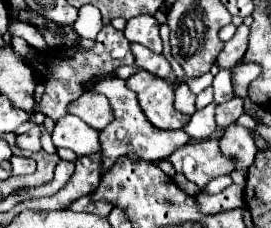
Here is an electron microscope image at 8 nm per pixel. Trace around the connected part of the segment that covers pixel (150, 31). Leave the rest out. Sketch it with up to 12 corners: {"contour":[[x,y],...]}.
{"contour":[[130,18],[124,36],[156,54],[162,52],[158,20]]}

